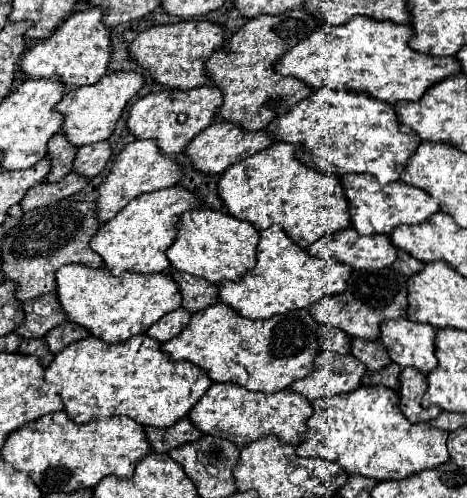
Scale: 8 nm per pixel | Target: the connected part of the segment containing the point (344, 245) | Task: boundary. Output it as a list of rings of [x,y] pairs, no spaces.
[[[343,229],[315,241],[307,247],[309,255],[349,265],[351,269],[385,269],[395,261],[397,249],[389,235],[359,235],[355,229]]]

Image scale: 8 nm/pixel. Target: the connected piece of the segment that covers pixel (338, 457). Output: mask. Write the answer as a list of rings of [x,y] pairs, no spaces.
[[[383,385],[359,387],[351,393],[317,399],[311,405],[313,405],[313,415],[307,421],[309,427],[307,435],[295,449],[299,457],[323,457],[329,463],[341,465],[347,475],[363,475],[377,481],[405,479],[423,469],[433,469],[449,459],[447,433],[443,429],[431,427],[429,423],[409,423],[399,409],[399,395],[389,387]]]

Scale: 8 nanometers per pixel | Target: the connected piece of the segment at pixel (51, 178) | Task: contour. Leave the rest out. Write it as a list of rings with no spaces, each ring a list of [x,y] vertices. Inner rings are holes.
[[[57,133],[47,143],[47,159],[51,159],[51,173],[47,173],[45,183],[57,183],[67,173],[71,173],[71,163],[75,159],[77,149],[69,145],[63,133]]]

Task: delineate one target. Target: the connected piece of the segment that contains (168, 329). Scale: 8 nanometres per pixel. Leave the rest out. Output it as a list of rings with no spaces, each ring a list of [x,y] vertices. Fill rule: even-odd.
[[[179,307],[175,311],[167,313],[165,317],[161,317],[155,325],[151,325],[147,329],[147,335],[165,343],[165,341],[173,339],[179,331],[183,331],[187,327],[189,319],[191,319],[191,313],[187,313],[187,309],[183,309],[183,307]]]

